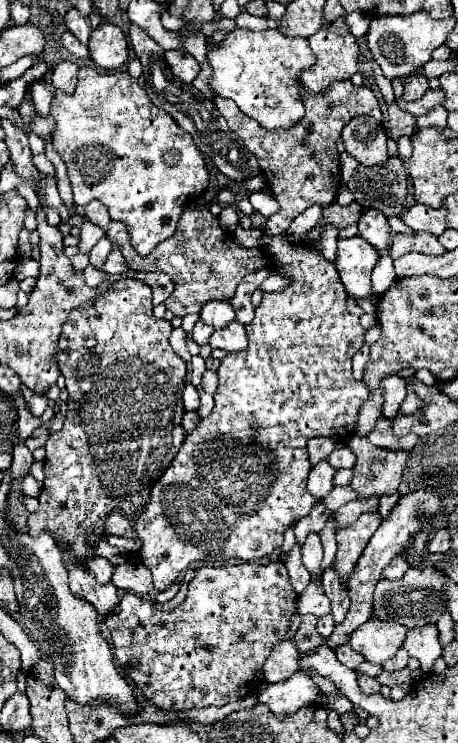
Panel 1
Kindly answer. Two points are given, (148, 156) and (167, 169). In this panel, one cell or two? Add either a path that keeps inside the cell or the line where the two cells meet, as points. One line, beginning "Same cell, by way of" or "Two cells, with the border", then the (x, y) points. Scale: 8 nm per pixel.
Same cell, by way of (157, 161)

